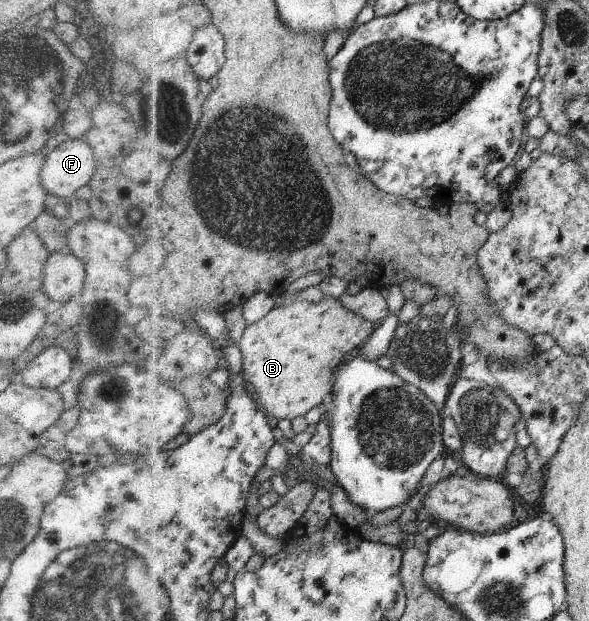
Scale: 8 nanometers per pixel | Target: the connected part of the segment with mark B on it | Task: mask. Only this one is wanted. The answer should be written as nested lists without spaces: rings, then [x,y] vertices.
[[[326,297],[322,302],[294,300],[274,309],[260,322],[249,325],[240,347],[245,360],[244,370],[249,386],[273,419],[292,419],[308,414],[312,408],[325,404],[326,398],[335,390],[335,380],[339,367],[346,362],[346,356],[362,347],[377,329],[378,325],[363,315],[352,312],[336,297]]]

